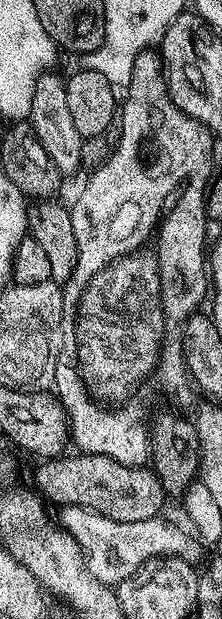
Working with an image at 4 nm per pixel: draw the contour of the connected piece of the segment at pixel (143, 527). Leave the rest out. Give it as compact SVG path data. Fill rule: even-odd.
M64 504L58 512L58 523L81 546L88 570L106 584L118 586L142 564L160 556L180 556L183 560L198 561L200 541L190 531L182 532L177 525L170 524L169 521L163 520L164 518L145 522L117 522L80 504Z

